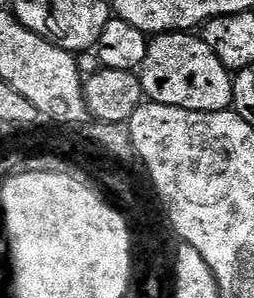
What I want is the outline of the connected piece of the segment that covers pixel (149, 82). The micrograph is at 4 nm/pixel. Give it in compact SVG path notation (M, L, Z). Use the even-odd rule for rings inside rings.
M168 32L152 37L147 44L141 79L144 95L150 101L173 108L208 114L232 109L235 101L232 71L226 70L221 60L213 56L202 37L191 32Z

